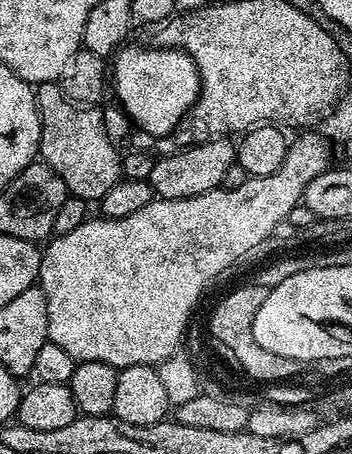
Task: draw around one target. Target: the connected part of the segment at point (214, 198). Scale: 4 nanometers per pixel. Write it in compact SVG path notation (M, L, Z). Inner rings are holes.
M305 130L294 136L297 137L292 137L289 140L287 158L283 158L283 166L279 166L279 170L275 170L275 174L250 176L243 186L238 186L234 189L222 186L211 190L207 194L199 194L182 200L155 198L147 206L143 206L143 210L139 210L127 218L115 218L114 220L87 218L82 224L75 226L75 230L71 230L71 234L54 235L44 245L39 274L37 275L39 287L43 290L43 298L47 298L47 330L49 331L51 343L55 346L63 346L67 350L67 354L71 354L74 360L78 362L83 360L99 362L102 360L118 370L127 366L139 366L140 364L156 366L163 363L167 357L174 355L180 349L177 347L180 344L182 347L183 341L186 339L187 329L191 324L189 319L193 316L193 307L200 302L201 295L205 292L205 287L220 272L227 271L236 260L241 260L248 252L255 251L280 224L284 225L288 221L293 207L302 203L307 190L307 182L311 182L311 178L319 178L319 174L323 174L329 168L334 167L333 148L329 145L331 144L330 141L321 132Z

